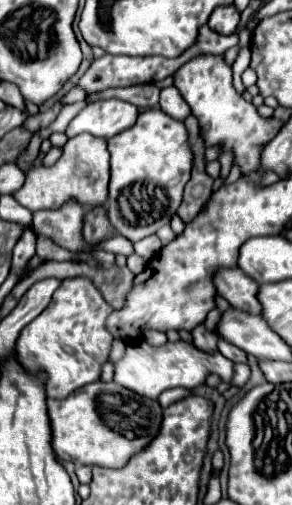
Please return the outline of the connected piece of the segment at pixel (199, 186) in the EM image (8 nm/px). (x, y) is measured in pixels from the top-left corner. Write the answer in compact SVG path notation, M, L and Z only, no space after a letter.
M188 116L184 120L184 124L190 132L190 144L192 144L192 152L194 152L194 168L192 168L192 178L186 184L184 200L178 208L178 216L184 222L190 222L202 210L202 206L210 200L214 178L206 174L206 160L204 160L206 142L202 142L202 138L200 138L202 132L198 130L198 118Z

